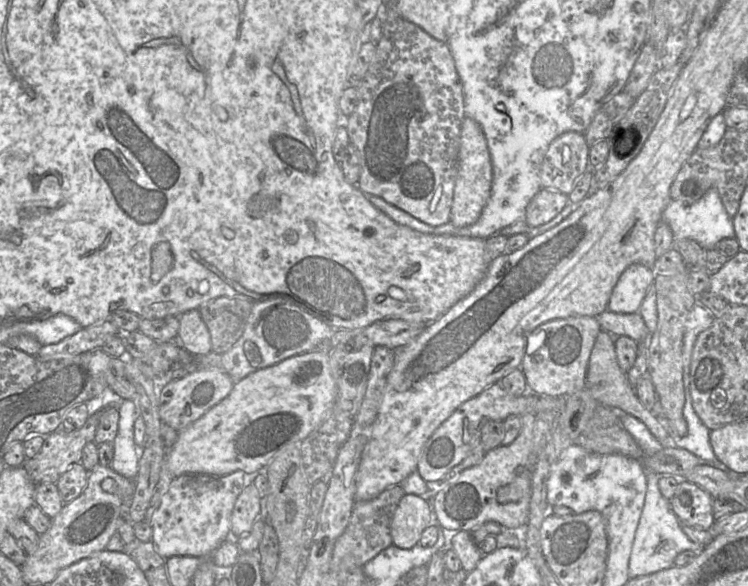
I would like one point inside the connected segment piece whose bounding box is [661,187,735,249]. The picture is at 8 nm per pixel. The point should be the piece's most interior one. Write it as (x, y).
(706, 221)

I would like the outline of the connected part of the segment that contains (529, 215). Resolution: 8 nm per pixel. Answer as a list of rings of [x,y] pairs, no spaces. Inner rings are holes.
[[[542,188],[526,207],[525,222],[530,229],[548,223],[569,204],[567,195]]]

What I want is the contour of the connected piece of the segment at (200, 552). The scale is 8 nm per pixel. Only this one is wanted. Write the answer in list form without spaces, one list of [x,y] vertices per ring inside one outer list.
[[[234,471],[223,476],[184,474],[174,477],[161,498],[161,504],[150,520],[151,542],[164,559],[172,556],[210,558],[229,539],[232,510],[245,487],[245,472]]]

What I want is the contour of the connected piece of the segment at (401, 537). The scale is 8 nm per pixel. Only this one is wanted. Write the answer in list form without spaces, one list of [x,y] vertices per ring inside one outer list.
[[[405,494],[391,521],[392,544],[401,549],[410,549],[419,544],[422,532],[430,525],[428,501],[418,495]]]

